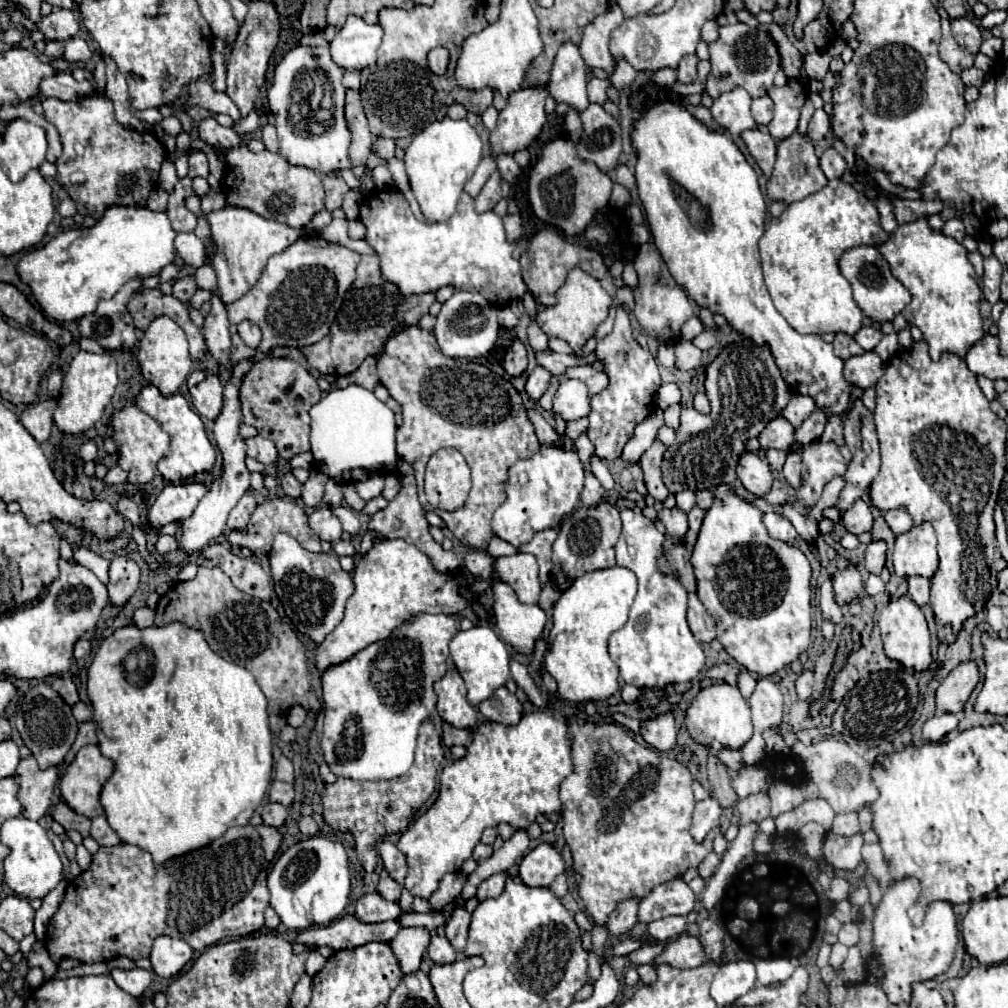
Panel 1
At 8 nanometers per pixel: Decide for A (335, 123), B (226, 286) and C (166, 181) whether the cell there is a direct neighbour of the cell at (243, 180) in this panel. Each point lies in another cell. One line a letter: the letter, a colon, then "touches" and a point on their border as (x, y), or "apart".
A: touches (298, 166)
B: touches (263, 216)
C: apart

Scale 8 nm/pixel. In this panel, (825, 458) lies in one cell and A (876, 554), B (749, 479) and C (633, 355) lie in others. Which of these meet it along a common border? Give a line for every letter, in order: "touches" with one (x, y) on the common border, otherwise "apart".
A: apart
B: apart
C: apart

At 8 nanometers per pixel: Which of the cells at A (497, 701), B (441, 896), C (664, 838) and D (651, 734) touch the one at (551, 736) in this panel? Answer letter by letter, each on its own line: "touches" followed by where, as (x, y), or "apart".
A: touches (504, 724)
B: touches (441, 879)
C: touches (573, 766)
D: apart

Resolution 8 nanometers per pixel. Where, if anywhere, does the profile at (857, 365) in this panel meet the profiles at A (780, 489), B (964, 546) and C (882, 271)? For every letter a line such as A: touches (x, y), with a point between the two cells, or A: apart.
A: apart
B: touches (882, 374)
C: apart

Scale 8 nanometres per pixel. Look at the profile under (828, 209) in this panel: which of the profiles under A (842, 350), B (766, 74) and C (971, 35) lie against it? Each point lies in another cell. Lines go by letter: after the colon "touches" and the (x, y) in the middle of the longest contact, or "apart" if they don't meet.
A: touches (844, 332)
B: apart
C: apart

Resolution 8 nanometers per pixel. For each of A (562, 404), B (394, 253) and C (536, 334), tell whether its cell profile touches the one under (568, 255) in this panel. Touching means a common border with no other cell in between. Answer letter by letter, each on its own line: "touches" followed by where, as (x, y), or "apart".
A: apart
B: touches (521, 275)
C: apart

